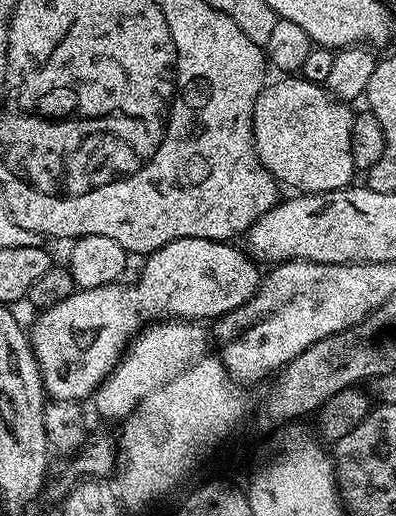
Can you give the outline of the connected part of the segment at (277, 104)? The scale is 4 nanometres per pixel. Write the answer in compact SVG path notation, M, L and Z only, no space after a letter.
M286 74L275 82L267 83L256 98L254 107L254 149L262 165L279 185L286 184L295 193L331 192L351 187L350 180L356 175L352 158L352 126L355 113L350 112L351 105L339 102L320 84L302 79L298 74Z

